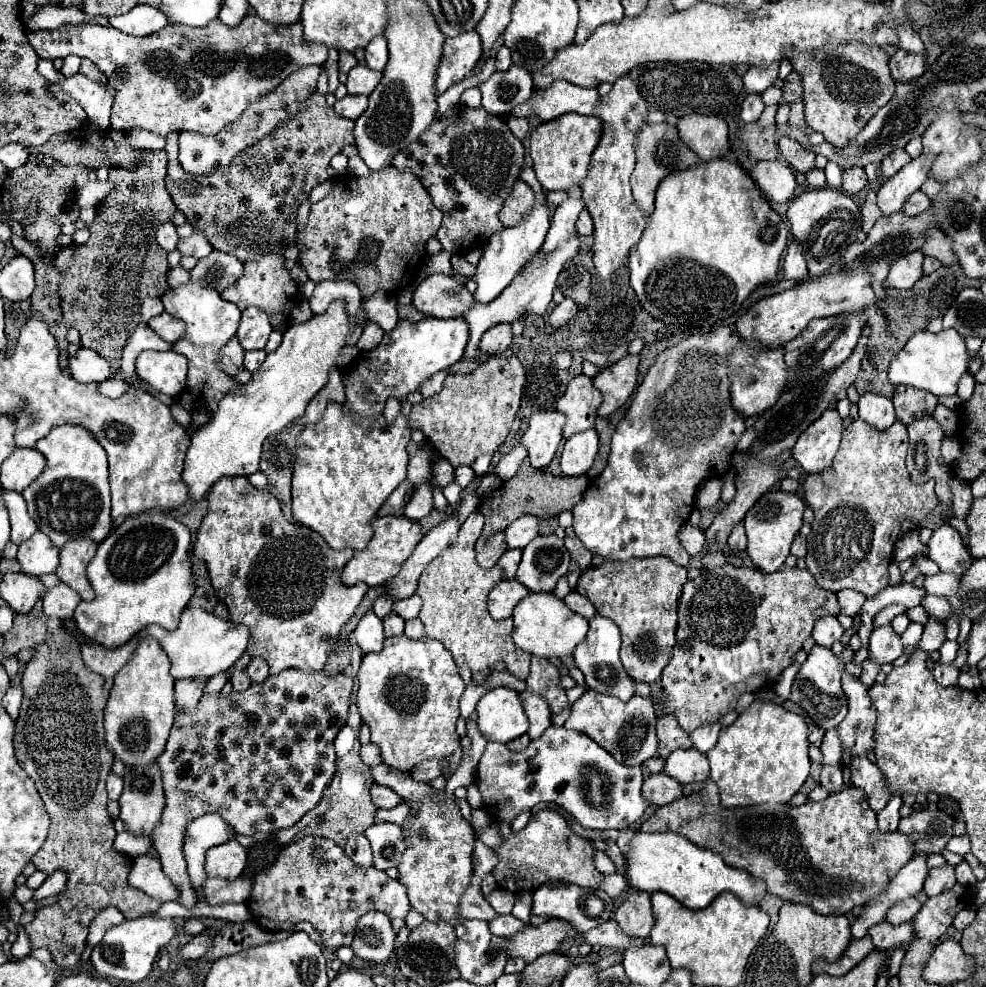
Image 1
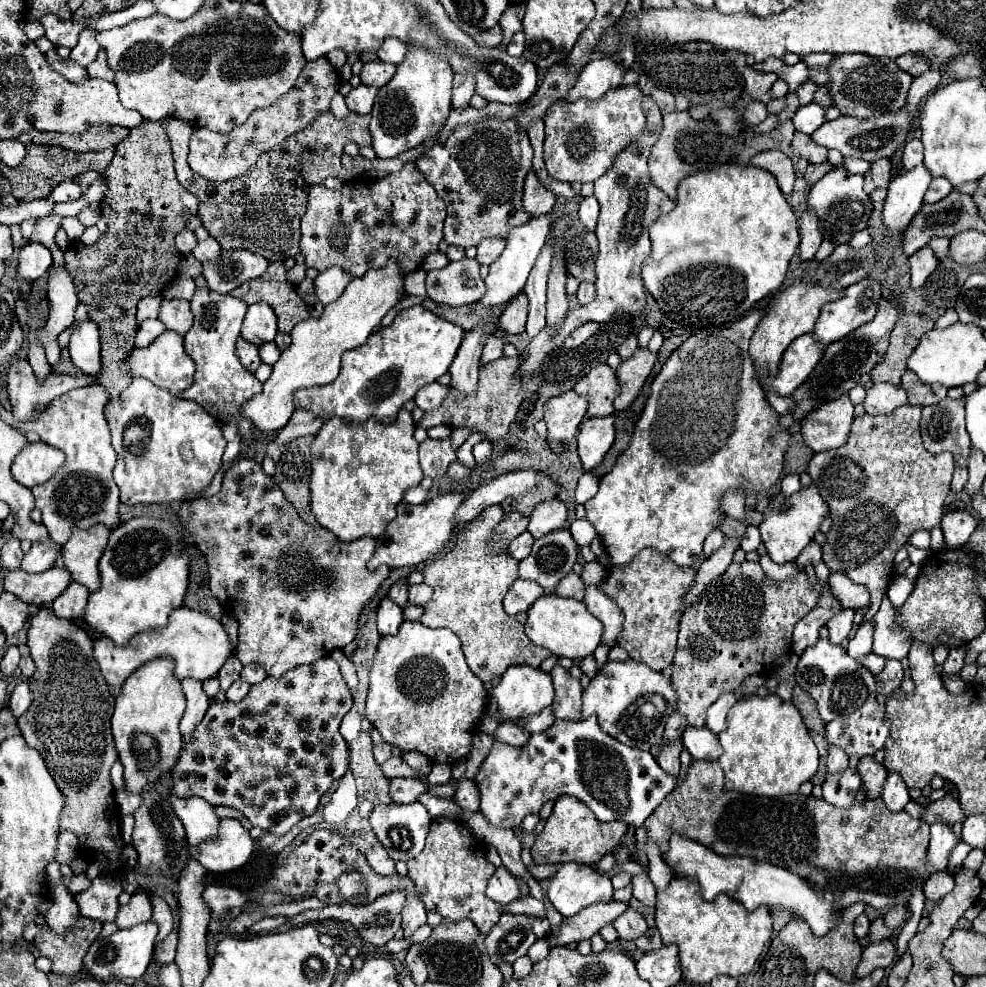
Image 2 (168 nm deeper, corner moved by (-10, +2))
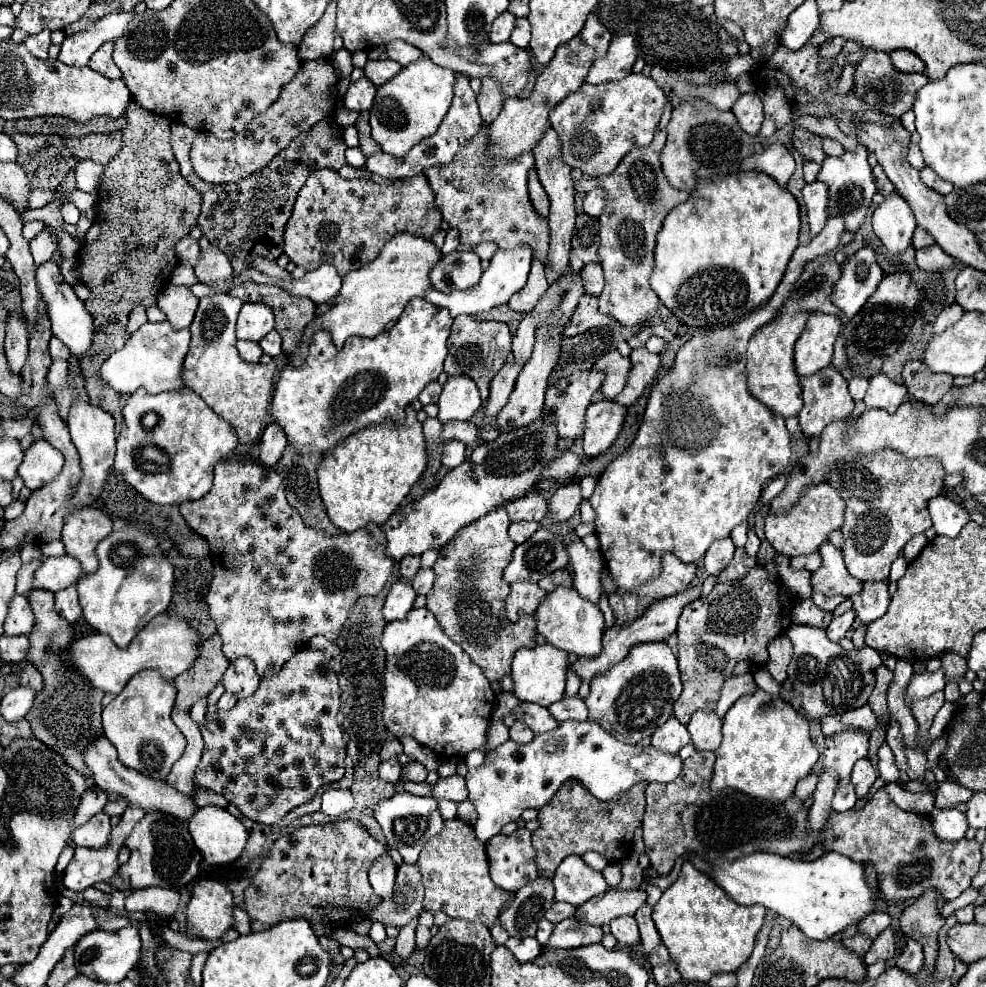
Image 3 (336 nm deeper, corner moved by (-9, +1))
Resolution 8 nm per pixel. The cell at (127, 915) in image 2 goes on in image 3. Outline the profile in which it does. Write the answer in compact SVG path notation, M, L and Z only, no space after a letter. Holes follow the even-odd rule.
M145 888L145 890L133 890L125 900L127 912L155 912L159 916L171 916L177 910L179 894L165 888Z

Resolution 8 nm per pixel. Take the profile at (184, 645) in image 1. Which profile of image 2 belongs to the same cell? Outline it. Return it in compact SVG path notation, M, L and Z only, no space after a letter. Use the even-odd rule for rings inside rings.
M180 607L172 611L170 623L166 627L134 635L130 643L124 647L116 647L108 637L100 637L94 641L94 659L108 685L122 685L138 667L160 657L174 659L176 679L182 681L190 677L190 679L206 681L220 671L220 667L226 663L230 655L232 655L232 647L228 643L228 633L224 631L222 623L206 613L192 611L188 607Z

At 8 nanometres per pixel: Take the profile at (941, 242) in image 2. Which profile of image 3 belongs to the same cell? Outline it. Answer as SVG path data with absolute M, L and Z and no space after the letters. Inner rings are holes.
M917 226L915 236L913 236L913 246L915 246L915 248L923 248L923 246L931 246L931 244L935 244L933 236L931 236L929 232L925 232L923 228Z

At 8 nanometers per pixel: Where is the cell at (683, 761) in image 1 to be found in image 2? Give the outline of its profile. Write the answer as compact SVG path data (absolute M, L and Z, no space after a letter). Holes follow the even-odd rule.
M686 727L682 741L692 759L718 759L722 755L718 735L708 731L708 727Z

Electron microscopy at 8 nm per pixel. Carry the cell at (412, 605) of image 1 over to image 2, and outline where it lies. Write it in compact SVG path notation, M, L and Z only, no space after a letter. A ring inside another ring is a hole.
M418 583L418 585L410 585L410 603L414 605L424 605L428 603L428 599L432 597L432 587L428 587L426 583Z

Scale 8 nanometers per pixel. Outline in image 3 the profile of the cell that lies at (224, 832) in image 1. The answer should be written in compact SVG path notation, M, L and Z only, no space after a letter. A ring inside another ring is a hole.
M105 738L97 740L95 744L91 744L87 750L85 750L85 762L87 766L91 768L93 772L93 778L95 778L95 784L109 792L109 794L119 794L123 798L129 800L129 804L137 804L141 806L143 810L161 810L161 812L167 812L167 814L173 814L177 816L179 820L191 820L191 816L197 812L197 804L193 800L193 796L183 796L179 794L179 790L171 788L167 782L159 782L159 780L153 780L153 778L145 778L143 774L131 770L131 768L125 768L119 760L117 760L117 750L113 748L113 744Z

